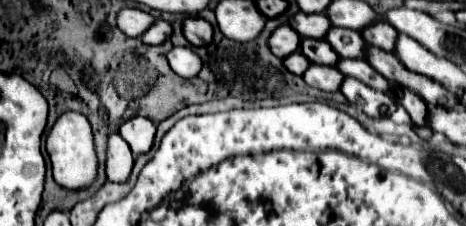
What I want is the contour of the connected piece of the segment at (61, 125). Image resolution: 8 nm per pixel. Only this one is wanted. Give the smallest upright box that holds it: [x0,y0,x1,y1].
[46,112,98,190]

